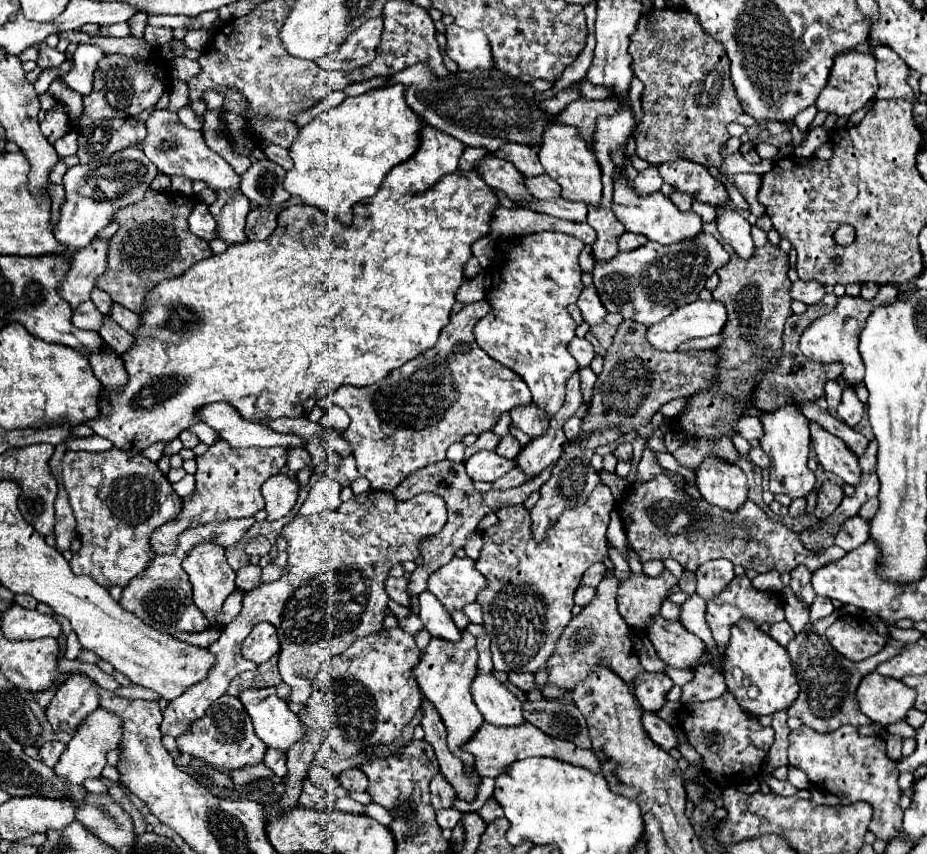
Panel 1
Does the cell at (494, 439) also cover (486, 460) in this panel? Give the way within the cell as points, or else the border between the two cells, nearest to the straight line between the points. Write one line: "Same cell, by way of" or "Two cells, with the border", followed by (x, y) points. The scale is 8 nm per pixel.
Two cells, with the border (465, 461), (468, 460), (468, 458), (471, 458), (476, 452), (480, 452), (480, 450), (496, 451)

